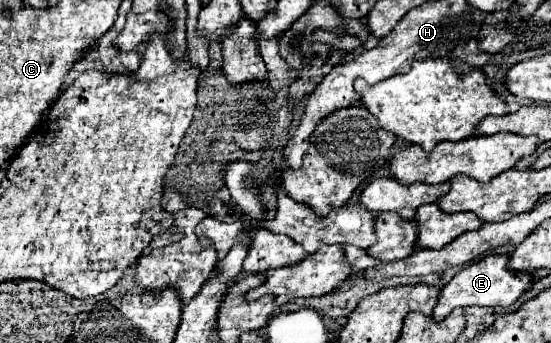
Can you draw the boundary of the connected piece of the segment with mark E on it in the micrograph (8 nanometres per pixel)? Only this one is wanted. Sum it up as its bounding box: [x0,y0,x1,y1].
[432,255,532,323]

